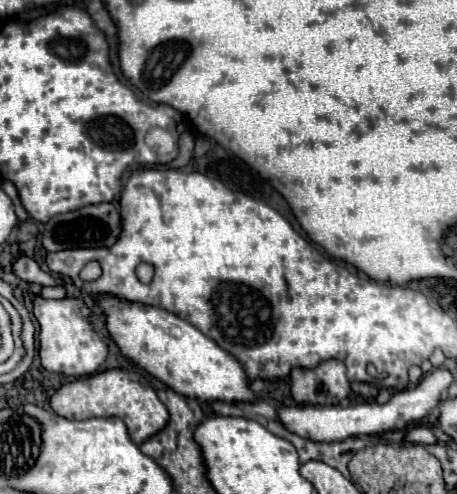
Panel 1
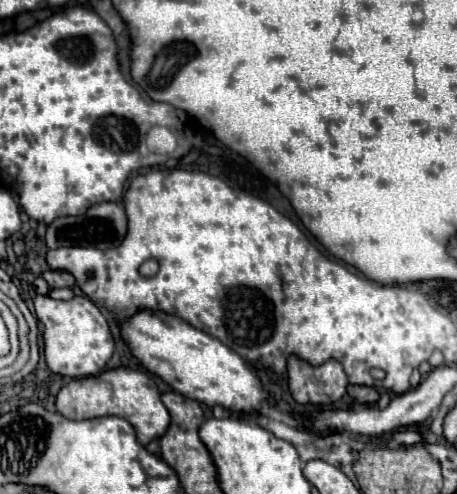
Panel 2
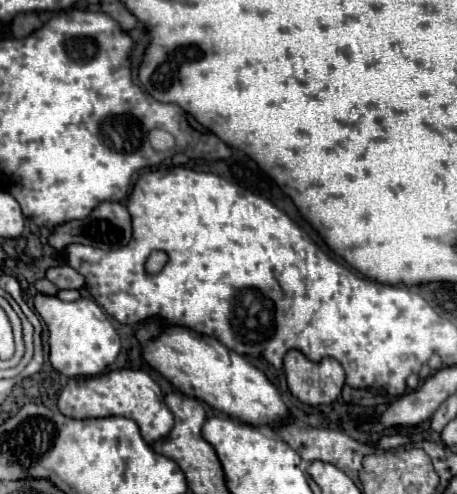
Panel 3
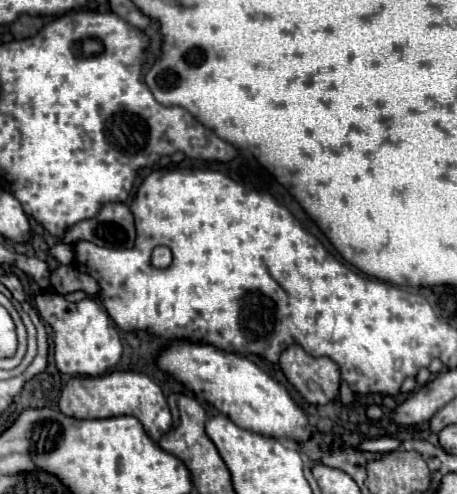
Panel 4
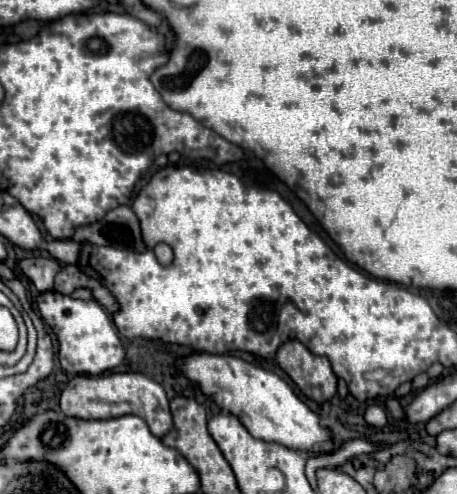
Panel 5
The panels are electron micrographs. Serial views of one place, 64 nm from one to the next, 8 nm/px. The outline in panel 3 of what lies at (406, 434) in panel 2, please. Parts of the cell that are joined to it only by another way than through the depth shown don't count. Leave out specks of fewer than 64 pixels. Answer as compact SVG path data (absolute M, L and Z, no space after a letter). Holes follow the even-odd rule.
M394 434L394 436L382 436L380 442L378 442L378 446L380 446L380 448L398 448L398 446L408 444L408 442L410 442L408 436L404 436L404 434Z

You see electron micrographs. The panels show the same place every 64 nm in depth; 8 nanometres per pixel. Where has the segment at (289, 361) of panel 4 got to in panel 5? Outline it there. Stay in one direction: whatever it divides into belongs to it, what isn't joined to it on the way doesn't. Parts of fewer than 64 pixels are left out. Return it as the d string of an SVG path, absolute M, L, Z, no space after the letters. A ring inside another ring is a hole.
M298 340L282 344L278 348L276 362L306 398L322 404L336 394L338 378L332 372L330 360L326 356L312 354Z

